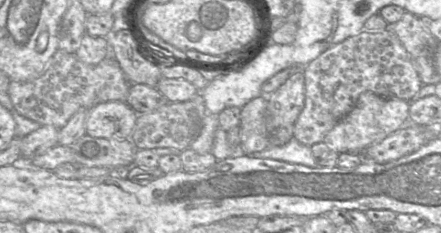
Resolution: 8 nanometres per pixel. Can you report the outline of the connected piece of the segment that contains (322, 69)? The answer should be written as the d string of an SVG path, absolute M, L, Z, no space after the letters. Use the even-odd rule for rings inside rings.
M362 30L324 51L303 68L303 73L305 103L294 125L293 137L309 147L323 142L326 134L351 111L363 92L370 91L385 98L411 101L423 86L409 53L391 30Z

